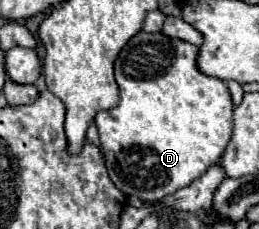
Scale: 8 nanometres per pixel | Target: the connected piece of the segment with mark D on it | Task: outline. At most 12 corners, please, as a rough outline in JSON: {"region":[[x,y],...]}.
{"region":[[138,31],[96,115],[112,183],[160,201],[216,165],[232,97]]}

